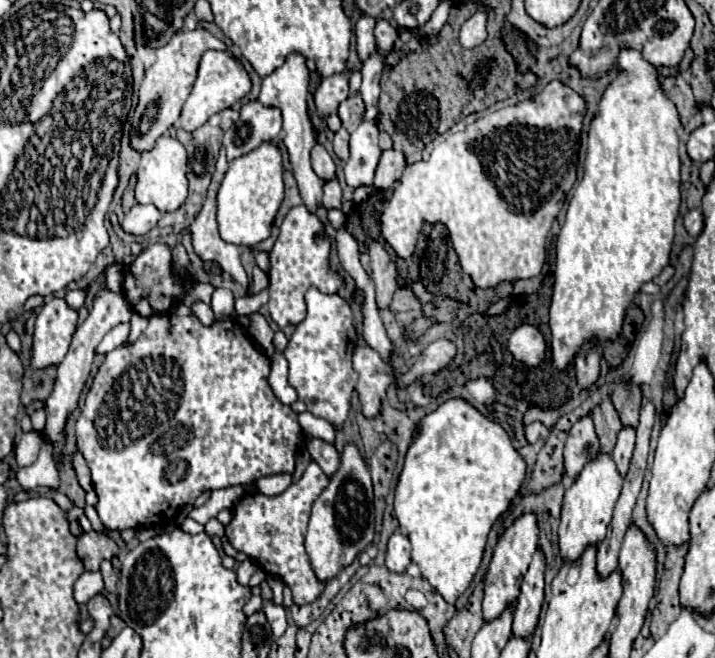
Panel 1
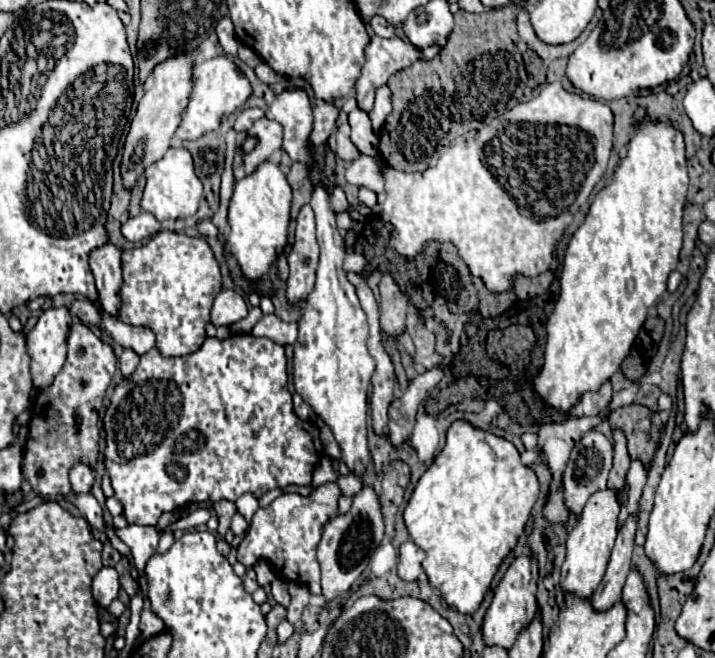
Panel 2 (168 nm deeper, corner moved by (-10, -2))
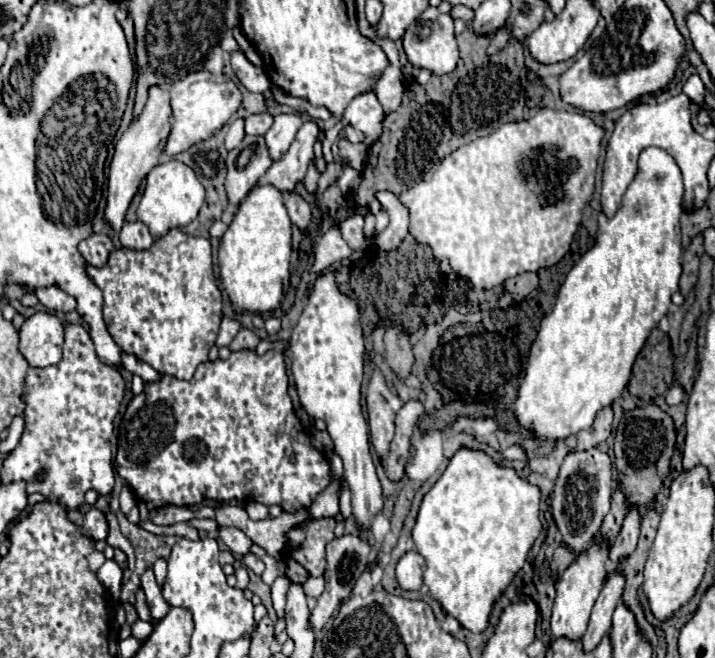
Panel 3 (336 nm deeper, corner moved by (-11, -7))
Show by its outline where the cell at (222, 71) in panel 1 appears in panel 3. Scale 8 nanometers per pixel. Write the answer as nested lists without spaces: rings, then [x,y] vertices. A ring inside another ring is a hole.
[[[206,70],[192,72],[184,80],[178,80],[170,86],[170,106],[172,106],[172,132],[168,136],[164,152],[168,156],[180,154],[188,150],[190,146],[208,140],[214,136],[226,122],[228,118],[240,108],[242,104],[242,94],[238,86],[224,76],[214,76]]]

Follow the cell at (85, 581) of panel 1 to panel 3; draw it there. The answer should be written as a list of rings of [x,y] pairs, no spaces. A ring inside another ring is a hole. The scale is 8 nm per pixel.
[[[106,560],[104,566],[98,570],[98,580],[106,586],[106,590],[110,592],[110,598],[116,602],[120,598],[122,568],[114,560]]]

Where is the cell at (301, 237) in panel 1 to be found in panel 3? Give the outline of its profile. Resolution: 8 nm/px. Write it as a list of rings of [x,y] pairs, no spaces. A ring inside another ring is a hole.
[[[290,192],[284,198],[284,206],[288,210],[288,216],[290,216],[292,224],[296,224],[304,232],[308,228],[308,224],[310,224],[310,218],[312,218],[310,204],[298,192]]]

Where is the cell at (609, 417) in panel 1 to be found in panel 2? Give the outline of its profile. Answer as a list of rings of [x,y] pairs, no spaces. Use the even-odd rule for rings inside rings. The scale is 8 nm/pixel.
[[[613,429],[613,447],[615,447],[615,457],[613,457],[613,467],[609,473],[609,483],[607,487],[613,487],[619,491],[619,495],[623,493],[623,485],[625,485],[625,475],[631,463],[631,457],[627,453],[627,439],[623,435],[621,429]]]

